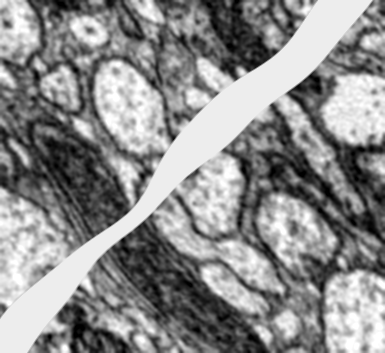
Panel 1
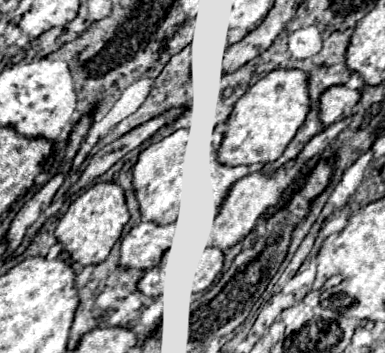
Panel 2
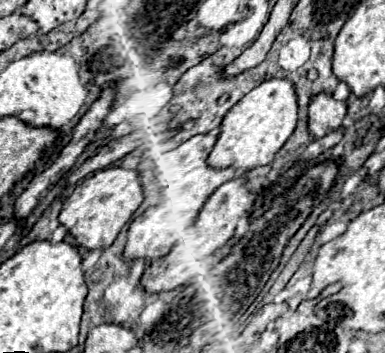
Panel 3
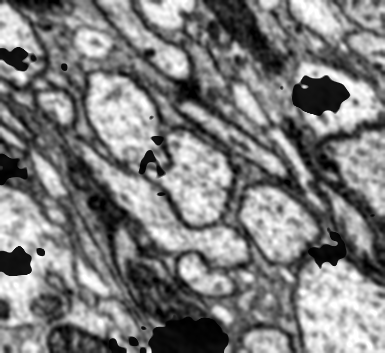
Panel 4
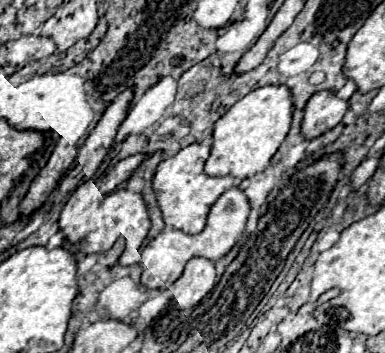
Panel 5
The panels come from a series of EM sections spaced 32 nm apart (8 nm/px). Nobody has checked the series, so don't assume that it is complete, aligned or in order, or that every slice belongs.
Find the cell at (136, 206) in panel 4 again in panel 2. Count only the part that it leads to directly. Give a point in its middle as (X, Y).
(141, 250)

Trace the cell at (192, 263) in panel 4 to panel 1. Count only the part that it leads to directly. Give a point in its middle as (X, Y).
(225, 285)

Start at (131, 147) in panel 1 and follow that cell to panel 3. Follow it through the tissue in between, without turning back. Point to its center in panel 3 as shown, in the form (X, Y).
(252, 129)

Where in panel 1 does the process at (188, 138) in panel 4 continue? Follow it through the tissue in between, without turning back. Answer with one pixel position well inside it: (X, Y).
(213, 195)

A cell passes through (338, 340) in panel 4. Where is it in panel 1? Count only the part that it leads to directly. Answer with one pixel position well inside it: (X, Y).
(372, 334)

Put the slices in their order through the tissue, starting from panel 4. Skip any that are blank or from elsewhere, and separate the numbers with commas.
4, 2, 3, 5, 1

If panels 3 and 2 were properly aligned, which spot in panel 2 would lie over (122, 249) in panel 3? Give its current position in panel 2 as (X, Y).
(114, 263)

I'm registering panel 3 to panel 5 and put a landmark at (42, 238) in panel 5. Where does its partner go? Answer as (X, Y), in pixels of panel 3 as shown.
(43, 232)

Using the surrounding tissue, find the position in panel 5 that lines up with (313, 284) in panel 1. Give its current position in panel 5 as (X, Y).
(84, 259)

